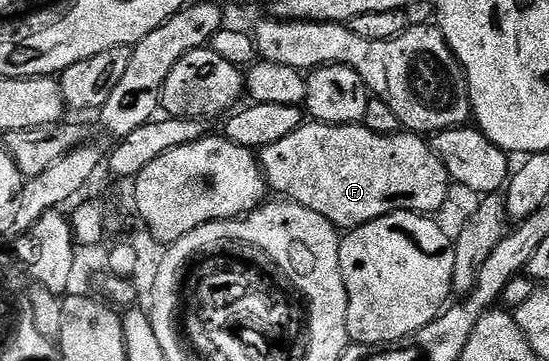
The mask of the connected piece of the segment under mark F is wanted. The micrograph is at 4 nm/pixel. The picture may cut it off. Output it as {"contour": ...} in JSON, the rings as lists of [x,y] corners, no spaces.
{"contour":[[[319,121],[305,122],[297,131],[290,133],[288,137],[282,137],[280,141],[274,141],[274,145],[263,148],[259,152],[258,158],[264,173],[264,177],[269,188],[272,187],[277,191],[277,196],[290,197],[291,202],[300,203],[304,207],[314,209],[314,213],[322,213],[322,217],[326,217],[338,229],[351,229],[359,227],[361,223],[368,223],[371,219],[376,219],[379,215],[383,215],[385,211],[393,209],[403,209],[406,211],[418,211],[421,213],[432,213],[435,207],[445,206],[448,198],[448,189],[450,180],[448,178],[448,170],[446,165],[442,165],[442,161],[436,156],[432,149],[432,144],[427,138],[421,137],[416,133],[391,133],[388,135],[380,135],[377,131],[372,131],[367,125],[360,123],[321,123]]]}

